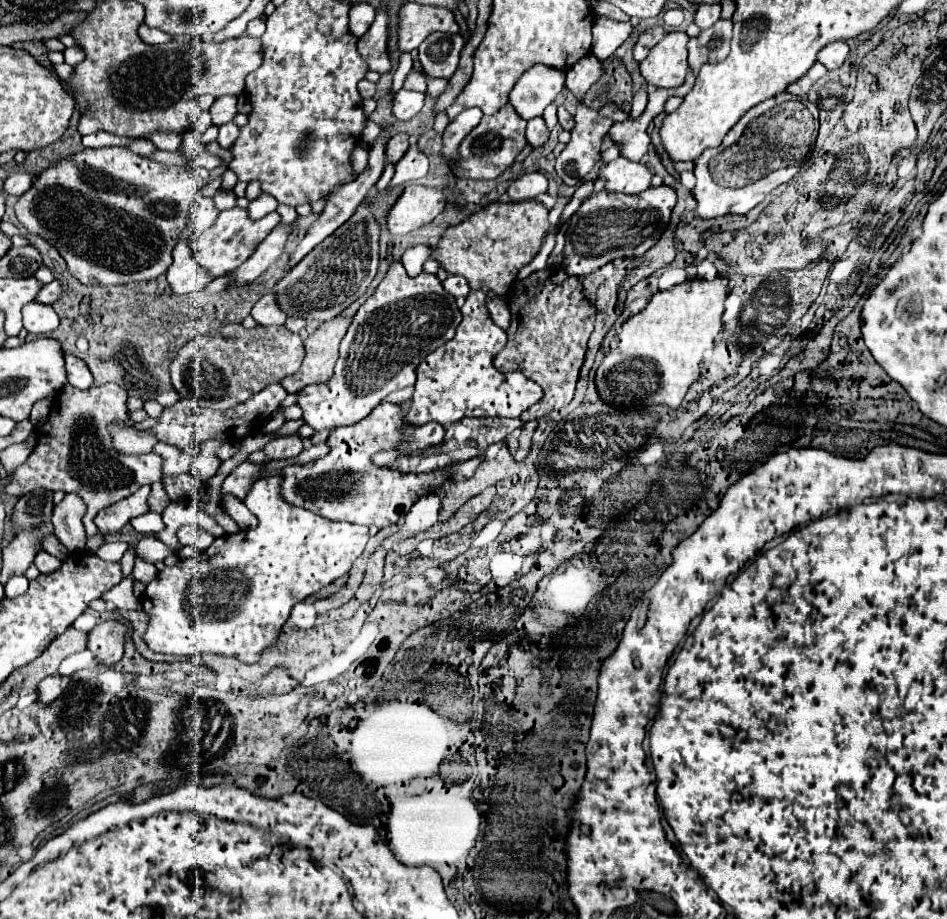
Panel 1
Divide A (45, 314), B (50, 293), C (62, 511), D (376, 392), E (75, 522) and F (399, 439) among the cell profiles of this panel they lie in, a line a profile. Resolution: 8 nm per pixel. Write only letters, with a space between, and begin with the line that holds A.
A
B
C E
D
F

